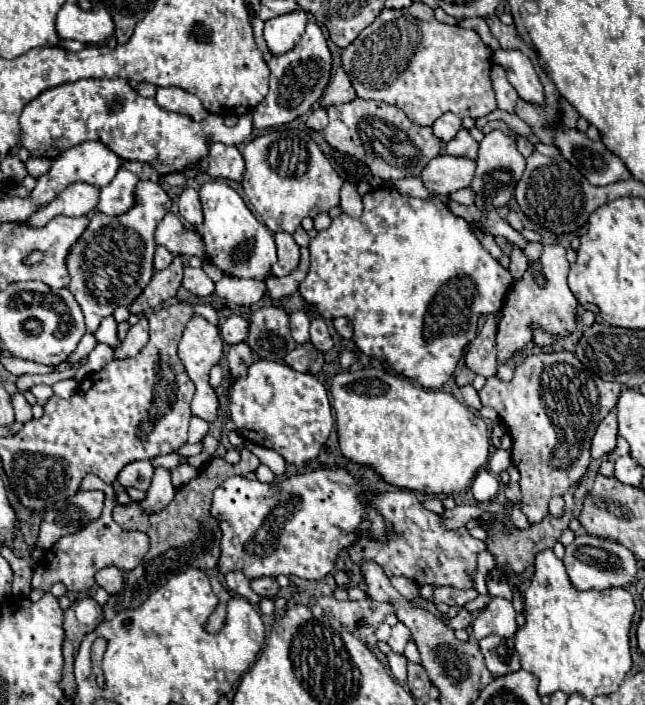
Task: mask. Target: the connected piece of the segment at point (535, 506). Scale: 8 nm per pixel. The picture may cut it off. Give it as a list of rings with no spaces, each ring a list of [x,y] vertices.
[[[553,351],[543,355],[527,355],[521,365],[515,367],[515,375],[509,383],[499,381],[497,377],[489,377],[485,387],[479,391],[481,403],[495,409],[501,423],[507,427],[513,447],[511,461],[519,469],[519,485],[521,485],[521,505],[529,523],[539,523],[547,517],[549,499],[559,495],[563,497],[571,485],[579,483],[591,463],[591,435],[595,435],[595,427],[605,419],[605,415],[615,409],[617,397],[621,393],[621,385],[615,381],[603,381],[599,375],[587,371],[575,353],[569,351]]]

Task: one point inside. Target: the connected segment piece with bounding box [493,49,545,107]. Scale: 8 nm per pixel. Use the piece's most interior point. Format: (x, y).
(519, 69)

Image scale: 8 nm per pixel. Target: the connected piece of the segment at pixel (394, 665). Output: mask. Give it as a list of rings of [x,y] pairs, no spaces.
[[[389,653],[387,659],[389,659],[389,669],[391,669],[393,677],[395,677],[399,683],[405,683],[405,681],[407,681],[407,669],[405,669],[407,659],[405,659],[403,655],[397,655],[397,653]]]

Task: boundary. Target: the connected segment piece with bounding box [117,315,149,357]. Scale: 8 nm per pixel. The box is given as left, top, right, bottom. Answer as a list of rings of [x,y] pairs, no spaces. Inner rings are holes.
[[[141,315],[139,321],[133,325],[133,329],[127,333],[123,345],[117,349],[117,357],[133,357],[137,355],[149,341],[149,323],[147,317]]]

